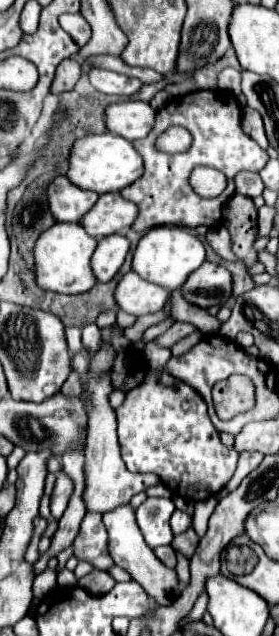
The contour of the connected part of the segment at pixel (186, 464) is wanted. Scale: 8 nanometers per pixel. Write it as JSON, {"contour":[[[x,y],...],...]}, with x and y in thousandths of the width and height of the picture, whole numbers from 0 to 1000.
{"contour":[[[523,539],[516,561],[530,564],[523,599],[452,618],[452,631],[416,643],[437,722],[473,744],[566,747],[624,778],[688,788],[767,781],[824,756],[853,712],[789,697],[731,627],[681,605],[595,586],[609,549]]]}

